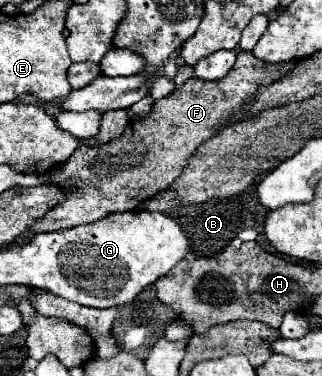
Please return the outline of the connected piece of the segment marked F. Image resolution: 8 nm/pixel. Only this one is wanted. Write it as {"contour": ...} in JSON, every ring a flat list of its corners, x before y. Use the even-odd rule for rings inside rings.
{"contour":[[237,52,237,60,235,66,227,72,225,78,221,80,187,80,181,88,175,88,167,98,163,98,161,102,155,102,151,114,143,120,137,122,129,122,129,126,125,128,125,132,115,138,113,142,107,142,103,146,79,146,73,152,73,158,69,158,69,162,65,162,61,166,61,170,53,176,53,180,49,184,57,184,61,188,67,188,67,198,63,204,55,206,53,210,49,210,49,214,41,220,37,220,33,224,33,232,53,232,53,230,63,230,63,228,73,228,73,226,81,226,81,224,91,224,99,218,105,218,107,214,113,212,127,212,127,210,135,210,143,200,155,196,157,192,167,190,175,178,181,174,185,162,189,160,189,156,193,156,193,152,211,136,219,134,219,130,223,128,223,122,235,112,243,108,243,102,247,102,249,98,255,96,255,90,261,84,271,84,277,78,289,74,289,70,293,68,293,62,287,64,267,64,257,60,251,52]]}

